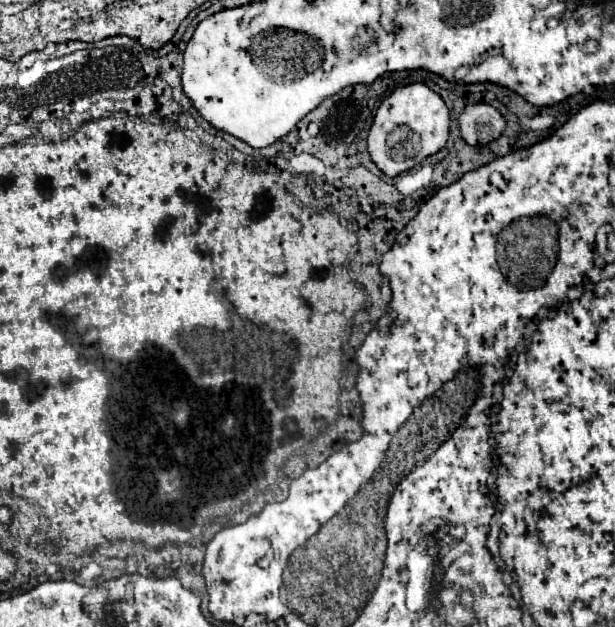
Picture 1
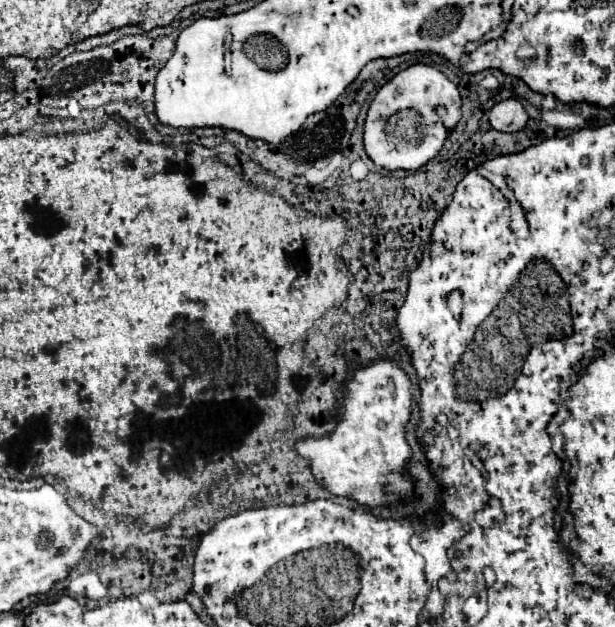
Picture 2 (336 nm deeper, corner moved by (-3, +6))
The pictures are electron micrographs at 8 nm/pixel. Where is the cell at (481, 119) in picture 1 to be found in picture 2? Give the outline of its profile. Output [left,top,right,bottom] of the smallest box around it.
[489,100,529,132]

